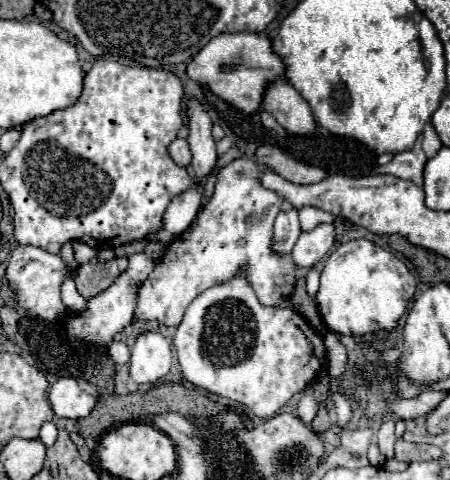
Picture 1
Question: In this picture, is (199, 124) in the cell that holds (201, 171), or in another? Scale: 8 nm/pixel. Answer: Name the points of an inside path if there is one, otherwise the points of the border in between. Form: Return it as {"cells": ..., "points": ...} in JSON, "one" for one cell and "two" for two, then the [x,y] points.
{"cells":"one","points":[[206,147]]}

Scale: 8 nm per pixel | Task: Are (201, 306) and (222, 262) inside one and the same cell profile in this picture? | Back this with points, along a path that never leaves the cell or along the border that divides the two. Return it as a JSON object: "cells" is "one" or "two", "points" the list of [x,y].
{"cells":"two","points":[[177,328],[182,322],[188,305],[206,289],[210,289],[214,285],[229,283],[229,280],[235,279],[244,273],[247,282],[253,290]]}

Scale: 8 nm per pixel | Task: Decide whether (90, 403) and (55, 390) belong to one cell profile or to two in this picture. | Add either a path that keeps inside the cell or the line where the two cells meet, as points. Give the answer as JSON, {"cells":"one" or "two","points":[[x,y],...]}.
{"cells":"one","points":[[72,398]]}

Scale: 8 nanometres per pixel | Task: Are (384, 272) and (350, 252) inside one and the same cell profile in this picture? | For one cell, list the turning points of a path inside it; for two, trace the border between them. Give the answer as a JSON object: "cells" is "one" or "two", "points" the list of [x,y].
{"cells":"one","points":[[367,281]]}

